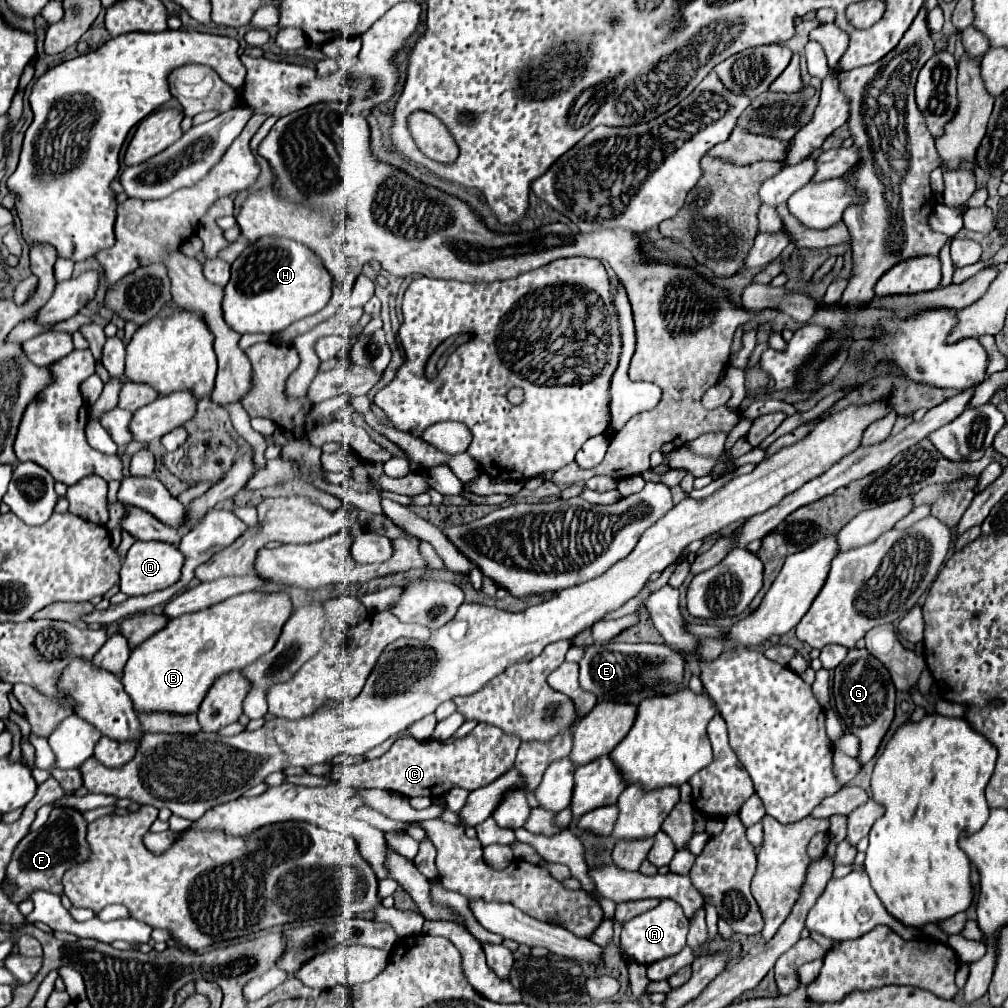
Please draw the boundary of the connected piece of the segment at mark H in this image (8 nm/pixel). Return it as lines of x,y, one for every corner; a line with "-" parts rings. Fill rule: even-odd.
264,236
250,244
232,264
232,278
224,288
224,320
240,334
276,334
292,322
320,312
332,290
332,276
316,252
300,242

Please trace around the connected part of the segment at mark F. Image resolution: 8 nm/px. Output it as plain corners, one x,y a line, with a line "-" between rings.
58,808
50,812
50,818
42,828
36,832
30,832
26,840
18,844
18,848
12,854
10,864
6,866
6,878
4,884
14,886
12,892
8,892
8,900
14,904
20,904
30,898
36,890
50,890
62,894
62,874
74,866
80,864
90,856
90,848
86,844
86,820
80,812
74,812
72,808

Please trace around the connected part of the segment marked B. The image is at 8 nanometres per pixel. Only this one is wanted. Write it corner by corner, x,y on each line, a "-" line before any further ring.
246,592
246,594
232,596
230,600
218,602
206,610
172,618
162,630
156,632
156,636
150,636
150,640
142,642
138,648
132,650
122,674
124,690
132,698
134,708
138,712
196,714
202,696
206,696
206,690
210,688
210,684
214,684
218,676
230,670
244,670
258,656
274,648
280,630
290,618
290,614
292,614
292,602
286,592
276,592
276,594

